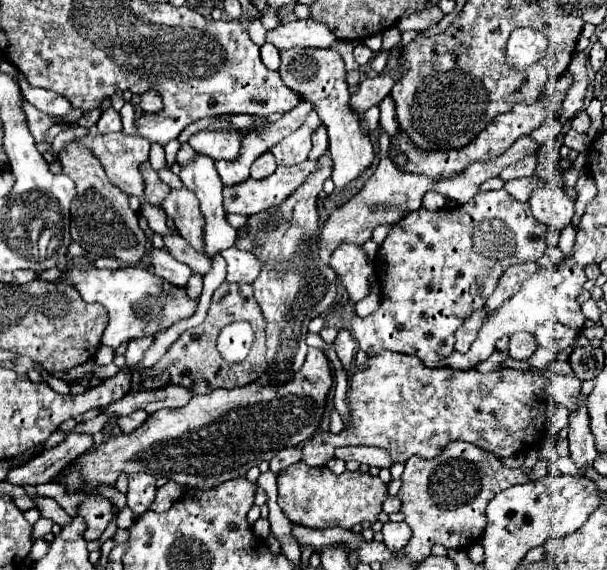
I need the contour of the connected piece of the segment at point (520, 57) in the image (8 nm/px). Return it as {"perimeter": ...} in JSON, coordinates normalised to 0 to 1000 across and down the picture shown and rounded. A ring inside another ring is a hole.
{"perimeter":[[[848,53],[835,74],[835,102],[842,116],[852,116],[855,123],[865,123],[875,109],[875,91],[871,77],[895,77],[898,60],[885,53]]]}

